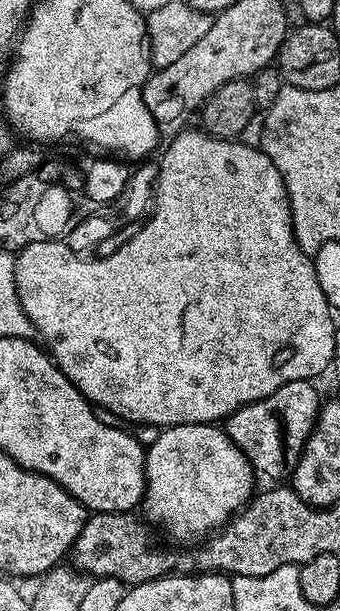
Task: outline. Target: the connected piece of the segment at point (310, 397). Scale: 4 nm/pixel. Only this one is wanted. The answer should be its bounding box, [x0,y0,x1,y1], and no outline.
[225,379,321,481]

